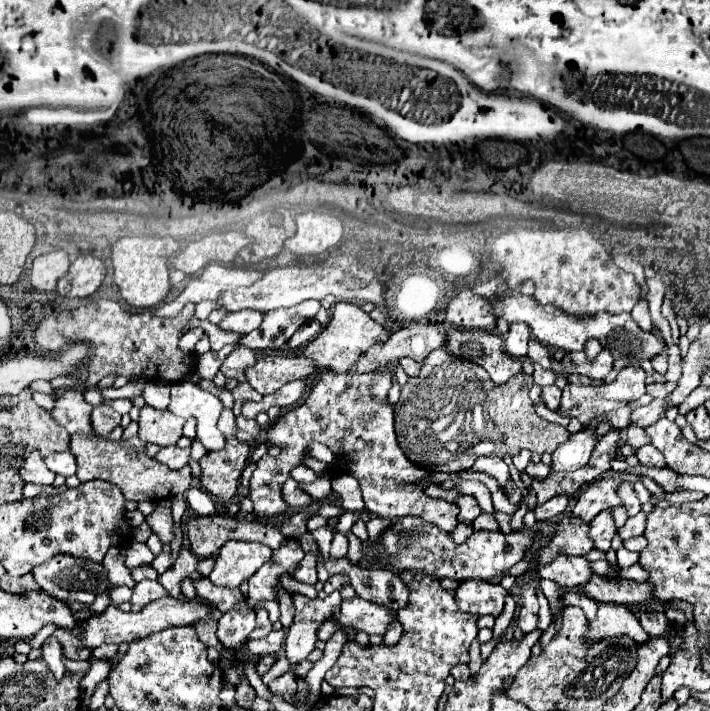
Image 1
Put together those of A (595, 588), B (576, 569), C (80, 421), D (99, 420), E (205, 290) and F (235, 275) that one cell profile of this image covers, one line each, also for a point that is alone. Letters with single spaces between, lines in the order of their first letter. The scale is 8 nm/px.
A
B
C
D
E F

